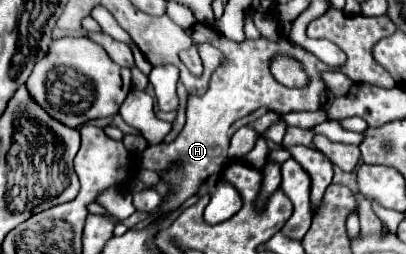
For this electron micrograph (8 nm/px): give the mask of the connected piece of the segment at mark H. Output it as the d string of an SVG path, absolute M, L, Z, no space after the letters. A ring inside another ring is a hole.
M206 24L194 25L194 28L186 30L188 34L192 34L194 44L188 50L180 52L180 60L184 62L184 66L194 74L200 76L202 74L202 60L198 54L198 45L209 42L228 58L228 62L224 66L220 66L210 80L210 88L204 96L200 96L198 100L190 100L190 108L186 110L188 120L186 126L182 128L182 132L178 134L178 138L170 144L156 144L156 146L148 146L140 156L138 156L138 164L140 168L152 170L156 172L168 186L166 196L162 198L158 212L160 218L170 216L174 210L178 210L190 196L196 196L200 186L206 182L208 176L222 172L226 158L228 158L228 128L234 120L248 116L250 112L254 112L256 108L268 108L272 112L290 112L290 110L318 110L320 106L320 92L326 88L324 82L320 80L320 72L322 70L330 70L322 60L318 60L314 54L308 54L306 50L300 50L300 46L288 42L286 38L282 38L280 42L270 42L266 38L260 40L244 40L244 42L232 42L226 40L224 36L219 36L213 29ZM276 54L288 54L292 58L296 58L304 72L310 76L308 78L308 86L304 88L288 88L282 86L280 82L276 82L276 78L270 72L270 64L272 58Z

